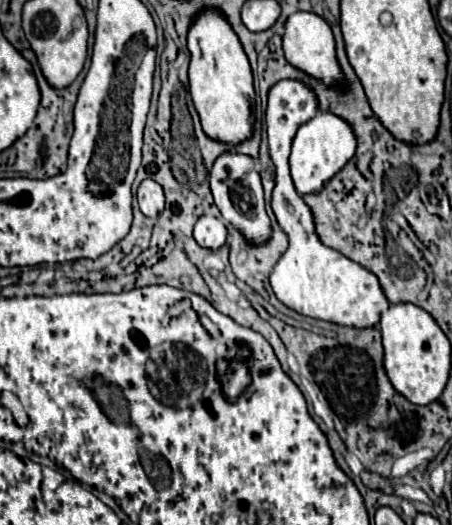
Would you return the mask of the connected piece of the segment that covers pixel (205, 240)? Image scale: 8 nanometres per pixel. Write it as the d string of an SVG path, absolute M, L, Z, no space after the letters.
M202 215L194 225L194 239L204 249L220 249L226 243L226 225L210 215Z

